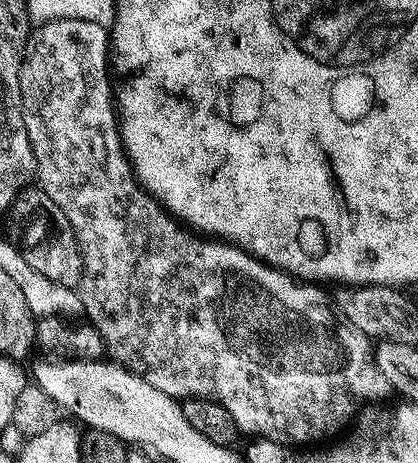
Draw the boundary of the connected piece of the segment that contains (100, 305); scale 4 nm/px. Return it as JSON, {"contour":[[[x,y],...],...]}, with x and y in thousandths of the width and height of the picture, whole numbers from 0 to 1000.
{"contour":[[[129,41],[89,52],[74,65],[57,143],[48,156],[53,231],[62,283],[72,292],[72,309],[86,337],[91,400],[110,421],[120,421],[120,430],[129,430],[129,438],[139,438],[139,447],[148,447],[148,456],[158,456],[158,473],[167,473],[167,490],[177,490],[182,514],[201,544],[201,603],[189,626],[191,657],[199,674],[211,674],[208,691],[244,724],[256,769],[278,786],[301,790],[311,803],[333,806],[349,819],[349,827],[378,836],[378,844],[397,844],[397,853],[409,857],[447,862],[505,851],[531,879],[541,879],[541,888],[550,888],[550,896],[560,896],[560,914],[577,937],[603,935],[593,940],[701,965],[737,965],[727,961],[742,959],[744,952],[775,957],[801,946],[801,935],[833,907],[835,916],[854,898],[852,857],[900,857],[916,840],[931,838],[926,819],[904,801],[883,730],[809,680],[797,644],[785,633],[775,635],[756,611],[711,603],[696,590],[660,581],[658,575],[622,564],[608,549],[543,518],[510,516],[443,490],[328,389],[318,352],[299,328],[299,305],[289,294],[280,246],[273,248],[258,238],[258,225],[273,218],[273,192],[268,201],[258,149],[263,158],[263,71],[251,56],[206,41]]]}

